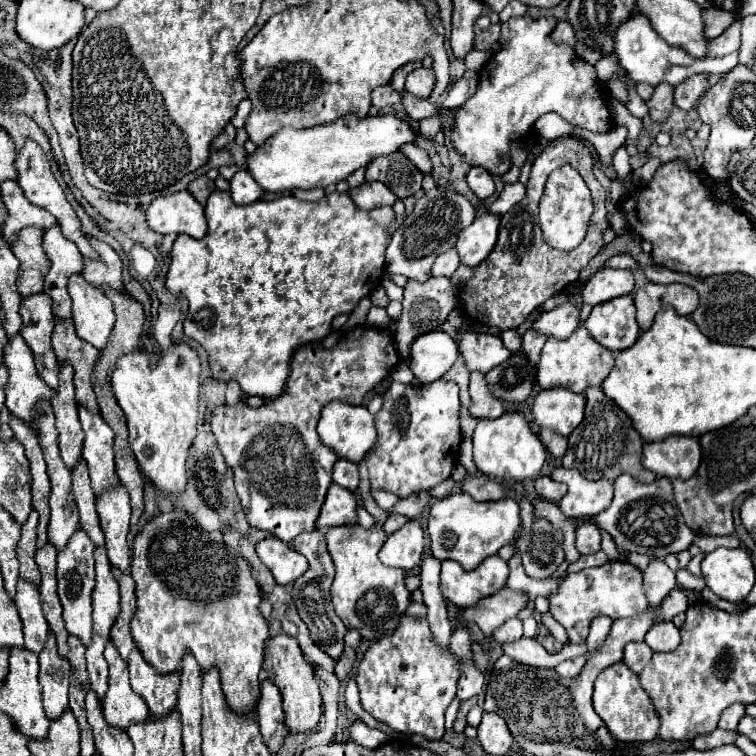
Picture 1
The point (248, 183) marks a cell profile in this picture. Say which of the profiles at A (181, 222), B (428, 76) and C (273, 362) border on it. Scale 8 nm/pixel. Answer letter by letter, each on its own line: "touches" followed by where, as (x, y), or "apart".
A: apart
B: apart
C: touches (242, 204)

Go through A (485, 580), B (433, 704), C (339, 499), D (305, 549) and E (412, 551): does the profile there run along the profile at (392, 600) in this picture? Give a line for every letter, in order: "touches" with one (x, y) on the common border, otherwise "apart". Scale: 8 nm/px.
A: apart
B: touches (393, 632)
C: touches (340, 525)
D: touches (332, 581)
E: touches (387, 564)

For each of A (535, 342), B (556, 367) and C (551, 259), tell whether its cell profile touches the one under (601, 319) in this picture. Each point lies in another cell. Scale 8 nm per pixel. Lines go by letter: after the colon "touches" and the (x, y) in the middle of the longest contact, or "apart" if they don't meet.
A: apart
B: touches (597, 340)
C: apart

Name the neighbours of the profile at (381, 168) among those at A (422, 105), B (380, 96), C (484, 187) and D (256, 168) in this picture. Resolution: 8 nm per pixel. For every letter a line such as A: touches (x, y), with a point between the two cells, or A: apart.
A: apart
B: apart
C: apart
D: touches (382, 156)

